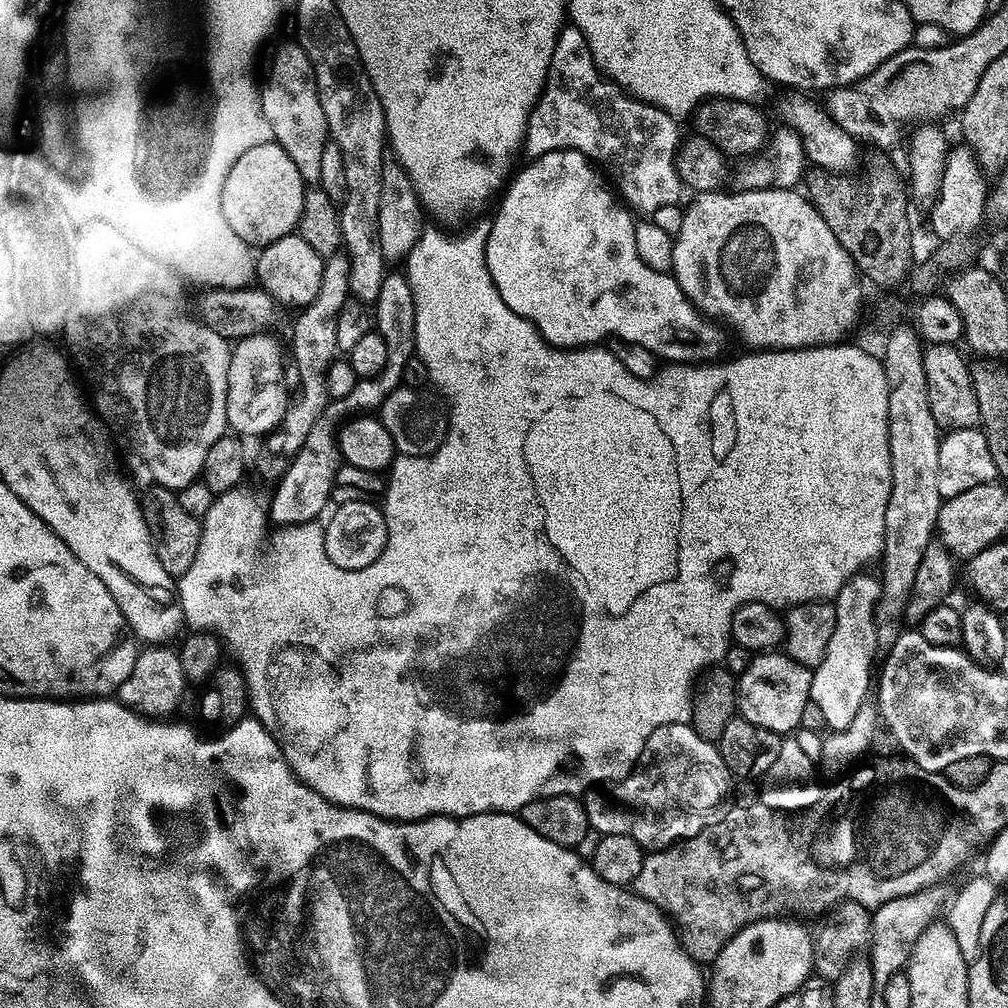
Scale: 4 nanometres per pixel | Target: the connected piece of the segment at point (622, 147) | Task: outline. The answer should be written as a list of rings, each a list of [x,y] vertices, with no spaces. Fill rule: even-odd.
[[[575,26],[560,29],[560,36],[550,58],[548,80],[544,84],[544,93],[532,105],[532,113],[524,131],[523,151],[535,158],[563,148],[573,148],[589,160],[595,162],[607,175],[612,175],[611,183],[622,197],[623,203],[633,213],[651,214],[662,210],[662,206],[680,204],[682,185],[676,169],[677,153],[680,151],[682,135],[677,121],[668,112],[629,95],[600,71],[586,46],[586,38]]]

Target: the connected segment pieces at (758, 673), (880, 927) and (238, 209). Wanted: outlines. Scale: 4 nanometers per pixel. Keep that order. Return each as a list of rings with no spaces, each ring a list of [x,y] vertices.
[[[769,650],[753,655],[746,670],[736,681],[736,710],[746,722],[771,732],[795,733],[800,727],[802,710],[812,698],[813,669],[794,662],[783,651]]]
[[[940,886],[924,888],[921,892],[906,894],[902,898],[894,898],[890,902],[878,906],[872,912],[872,938],[870,941],[872,960],[870,959],[870,967],[877,989],[884,988],[886,982],[890,982],[890,978],[894,978],[894,974],[905,971],[910,954],[914,950],[914,942],[918,942],[918,938],[922,938],[922,930],[937,923],[939,916],[936,915],[939,914],[940,907],[942,907],[942,912],[946,904],[942,889],[943,887]]]
[[[275,142],[254,146],[234,162],[220,195],[220,212],[242,242],[259,250],[278,238],[291,236],[300,227],[306,185],[298,166]]]

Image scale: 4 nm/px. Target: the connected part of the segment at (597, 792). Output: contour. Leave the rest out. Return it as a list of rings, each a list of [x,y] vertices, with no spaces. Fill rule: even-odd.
[[[691,723],[658,726],[658,730],[654,730],[654,734],[646,738],[646,746],[629,776],[589,788],[583,793],[588,827],[601,836],[624,834],[626,838],[634,838],[634,842],[638,842],[645,850],[669,848],[679,840],[706,830],[706,826],[714,826],[714,822],[724,817],[725,809],[720,808],[720,803],[727,792],[729,795],[728,780],[730,781],[730,773],[719,747],[696,733]]]

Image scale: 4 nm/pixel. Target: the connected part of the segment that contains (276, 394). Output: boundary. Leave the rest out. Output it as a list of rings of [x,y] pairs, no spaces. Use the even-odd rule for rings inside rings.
[[[265,334],[263,336],[248,336],[244,340],[235,341],[230,358],[230,374],[228,375],[228,389],[226,390],[226,418],[229,429],[234,430],[235,435],[240,438],[257,436],[263,438],[280,425],[280,420],[286,414],[290,403],[289,385],[285,381],[285,365],[280,365],[276,357],[275,335]]]

